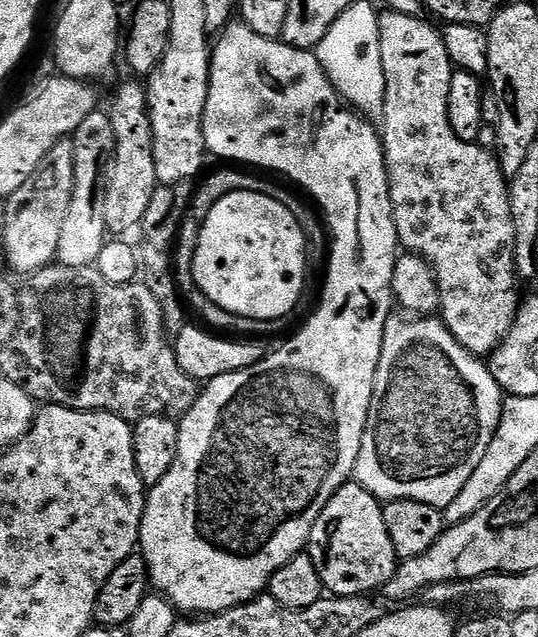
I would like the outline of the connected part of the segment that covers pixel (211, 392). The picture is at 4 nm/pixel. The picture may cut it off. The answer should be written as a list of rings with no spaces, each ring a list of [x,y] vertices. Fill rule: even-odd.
[[[238,19],[231,20],[230,24],[227,25],[225,29],[221,30],[219,37],[222,38],[220,38],[219,41],[217,38],[216,44],[213,46],[210,55],[210,90],[208,91],[208,103],[204,107],[204,139],[206,140],[207,150],[209,150],[213,156],[215,153],[216,156],[223,157],[223,159],[226,160],[223,162],[226,163],[241,163],[243,166],[259,165],[262,169],[271,169],[274,173],[283,173],[284,176],[291,177],[300,188],[307,189],[307,191],[318,200],[319,207],[326,212],[326,221],[330,224],[330,233],[334,236],[334,242],[330,245],[330,270],[326,273],[326,286],[322,289],[322,302],[319,303],[318,310],[307,319],[306,326],[304,326],[291,341],[284,342],[275,353],[274,350],[267,352],[265,359],[260,363],[256,363],[244,371],[220,375],[216,379],[205,382],[204,388],[199,392],[199,395],[192,403],[190,410],[188,410],[188,412],[186,412],[186,414],[178,421],[178,454],[176,455],[176,463],[172,463],[168,475],[164,475],[164,479],[160,479],[160,483],[149,486],[146,494],[146,510],[142,516],[140,553],[141,556],[145,557],[146,565],[150,568],[151,586],[153,586],[157,592],[161,593],[162,596],[169,597],[171,603],[174,604],[175,610],[181,611],[186,615],[213,615],[215,613],[223,613],[232,607],[243,605],[245,601],[249,601],[259,596],[259,594],[269,586],[272,575],[276,571],[280,571],[280,567],[284,567],[284,563],[288,563],[293,557],[299,556],[299,554],[307,548],[312,527],[316,523],[316,519],[320,519],[320,511],[324,511],[324,507],[332,499],[332,495],[336,495],[336,491],[340,491],[340,487],[347,484],[347,482],[354,477],[354,468],[358,462],[360,447],[362,446],[362,440],[364,439],[364,431],[366,430],[366,424],[368,423],[368,411],[370,410],[370,404],[372,403],[372,391],[374,390],[376,371],[378,370],[378,364],[380,363],[380,351],[382,350],[382,344],[384,343],[384,327],[388,323],[390,316],[392,316],[393,309],[390,308],[395,308],[396,305],[394,300],[394,288],[392,288],[392,271],[396,267],[396,263],[400,256],[398,232],[396,231],[396,223],[394,222],[394,208],[392,207],[392,199],[390,198],[390,180],[386,174],[386,160],[384,159],[382,139],[379,130],[375,128],[375,126],[373,129],[373,127],[366,122],[369,120],[367,120],[363,114],[344,104],[342,98],[338,95],[337,89],[330,84],[328,75],[322,70],[322,65],[318,61],[317,52],[309,49],[297,49],[296,47],[286,44],[286,42],[281,39],[256,35],[245,23]]]

